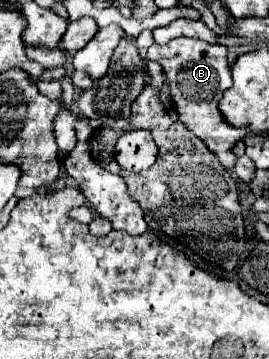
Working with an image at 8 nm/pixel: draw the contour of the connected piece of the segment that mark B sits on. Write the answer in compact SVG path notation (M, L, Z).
M178 37L164 45L154 43L148 47L148 59L160 63L164 69L164 75L170 85L172 107L178 111L180 121L196 137L200 137L208 145L208 149L218 155L220 163L232 173L236 157L230 153L230 149L234 147L234 143L246 139L246 135L250 135L250 129L234 129L234 125L226 125L226 121L222 121L222 113L218 113L218 101L222 99L222 93L232 85L226 55L228 55L226 45L190 37Z

